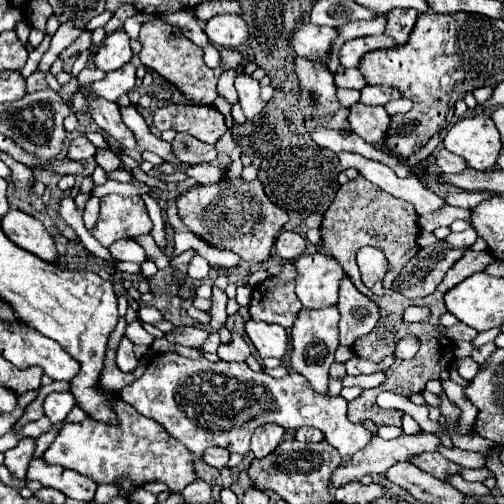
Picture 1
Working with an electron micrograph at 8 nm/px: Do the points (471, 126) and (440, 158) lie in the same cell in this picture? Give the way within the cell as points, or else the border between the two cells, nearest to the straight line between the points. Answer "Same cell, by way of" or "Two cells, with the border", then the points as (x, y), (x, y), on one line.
Two cells, with the border (442, 145), (448, 151), (454, 153), (454, 155), (458, 155), (458, 157), (461, 157), (471, 168)

